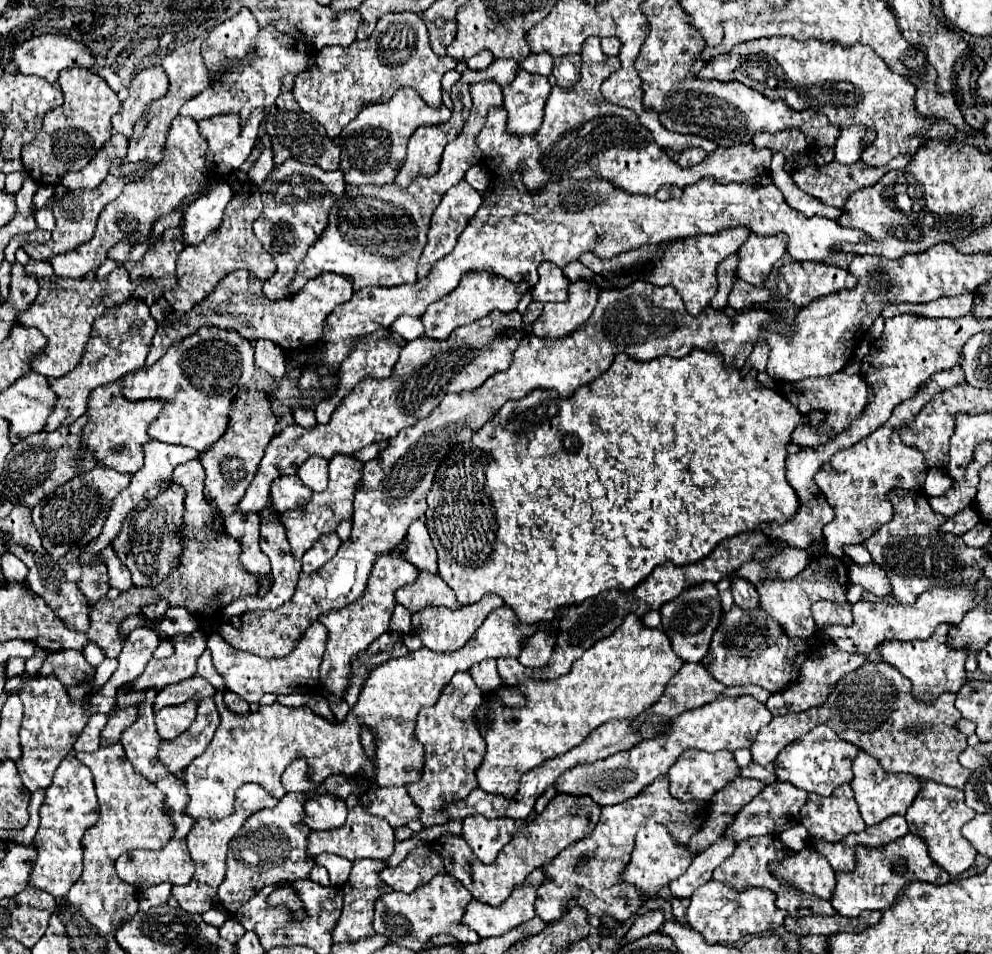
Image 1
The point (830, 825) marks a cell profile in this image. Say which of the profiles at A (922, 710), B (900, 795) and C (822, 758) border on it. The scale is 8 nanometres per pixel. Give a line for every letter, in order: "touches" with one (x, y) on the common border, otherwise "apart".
A: apart
B: touches (857, 804)
C: touches (831, 793)

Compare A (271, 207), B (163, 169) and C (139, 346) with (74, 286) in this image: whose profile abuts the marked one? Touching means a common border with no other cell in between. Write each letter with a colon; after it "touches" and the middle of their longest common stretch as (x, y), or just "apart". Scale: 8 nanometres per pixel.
A: apart
B: touches (59, 275)
C: touches (89, 337)

